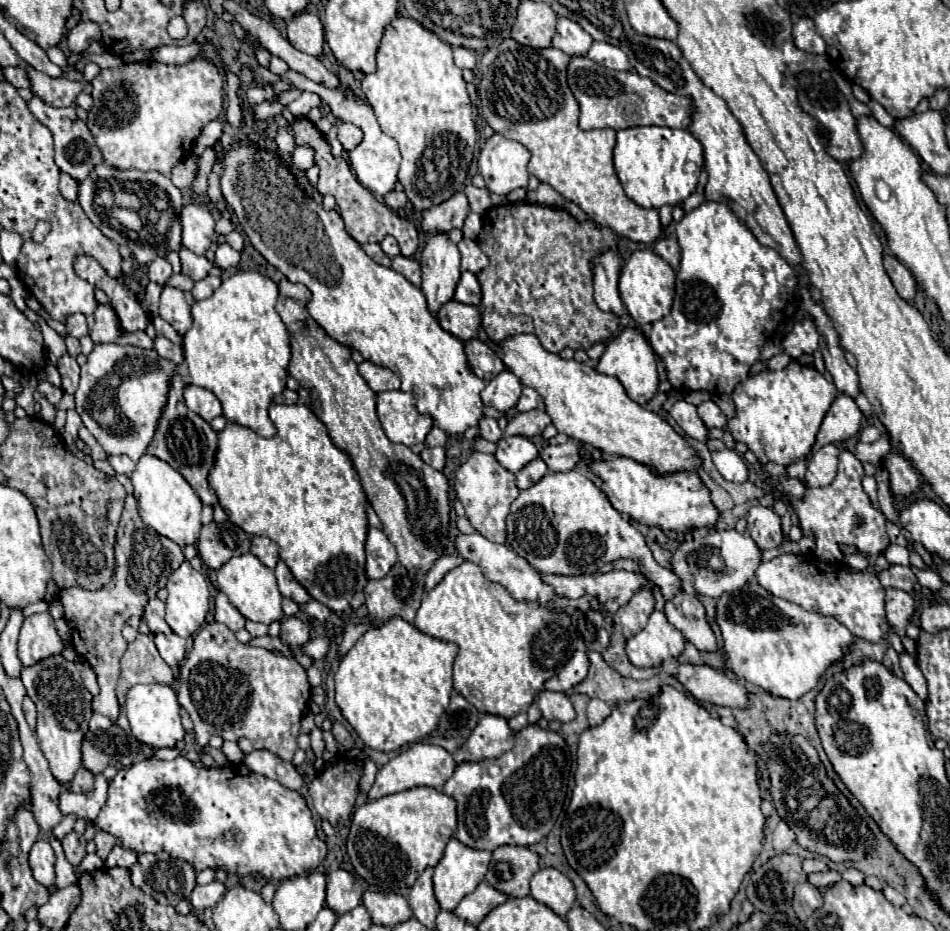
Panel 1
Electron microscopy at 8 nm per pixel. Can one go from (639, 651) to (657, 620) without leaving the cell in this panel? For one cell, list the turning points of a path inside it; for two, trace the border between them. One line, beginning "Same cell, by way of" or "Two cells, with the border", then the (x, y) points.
Same cell, by way of (647, 643)

